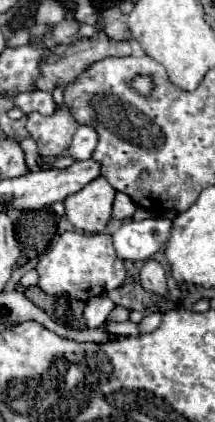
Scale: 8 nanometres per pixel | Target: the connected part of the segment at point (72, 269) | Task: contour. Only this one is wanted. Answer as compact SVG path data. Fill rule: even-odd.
M65 231L39 259L37 273L39 273L37 285L43 287L43 291L51 295L67 293L79 301L87 301L95 295L109 293L111 289L121 287L125 281L125 267L113 249L109 233Z

